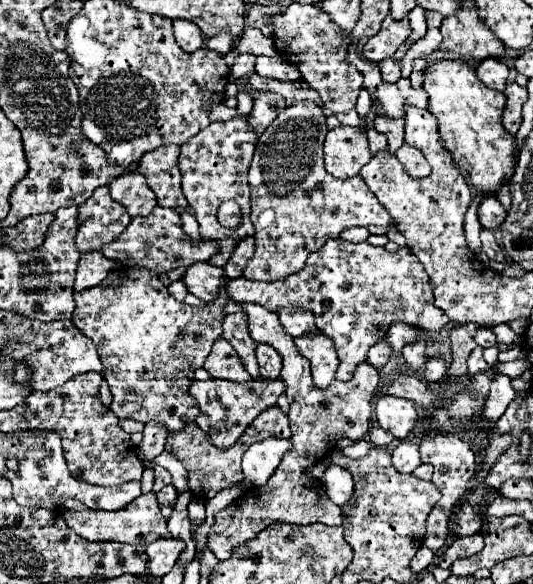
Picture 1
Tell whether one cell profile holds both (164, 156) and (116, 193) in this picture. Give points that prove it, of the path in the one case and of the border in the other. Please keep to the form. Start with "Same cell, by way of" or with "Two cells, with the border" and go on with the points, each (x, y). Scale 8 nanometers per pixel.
Two cells, with the border (135, 168), (145, 177), (147, 185), (155, 192), (158, 206)

